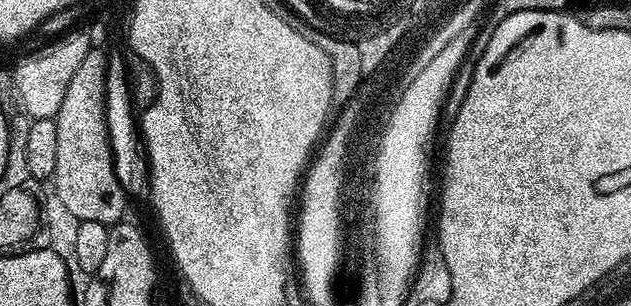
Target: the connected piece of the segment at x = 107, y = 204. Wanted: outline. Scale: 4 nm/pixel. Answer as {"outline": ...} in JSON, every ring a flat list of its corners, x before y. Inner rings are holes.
{"outline":[[93,50,86,53,78,69,66,88,66,98,62,100,62,109,56,114,56,128,58,129,58,165,54,165,51,182,56,183,54,195,66,208,74,213,80,222,98,221,109,225,121,222,125,218,124,206,130,203,129,196,124,194,122,185,116,176,114,161,112,160,112,142,108,136,108,118,104,94,108,80,108,56,103,50]]}

